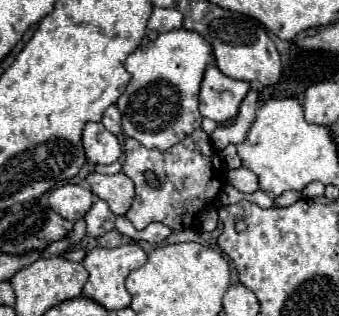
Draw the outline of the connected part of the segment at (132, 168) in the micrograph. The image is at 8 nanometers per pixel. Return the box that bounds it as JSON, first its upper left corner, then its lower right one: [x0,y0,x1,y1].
[122,129,224,231]

